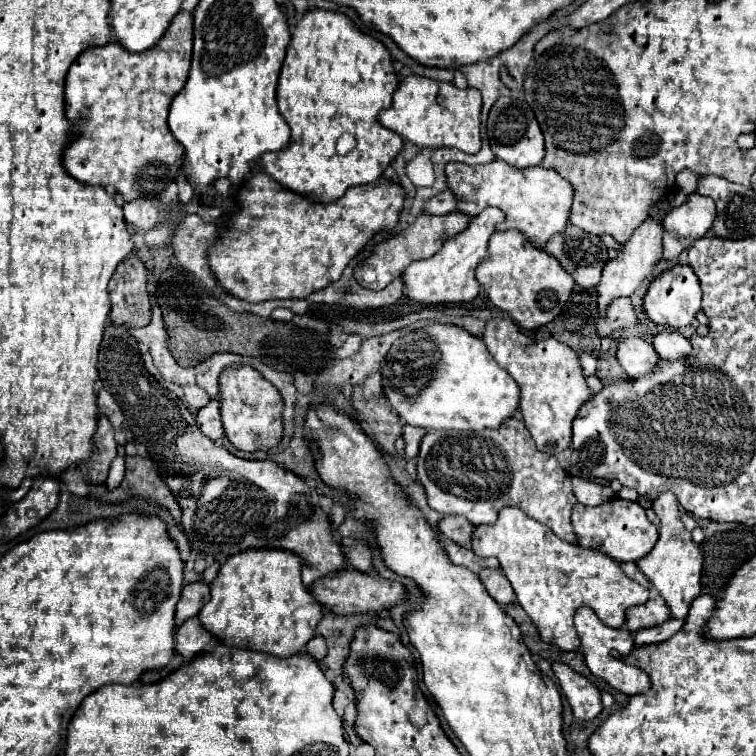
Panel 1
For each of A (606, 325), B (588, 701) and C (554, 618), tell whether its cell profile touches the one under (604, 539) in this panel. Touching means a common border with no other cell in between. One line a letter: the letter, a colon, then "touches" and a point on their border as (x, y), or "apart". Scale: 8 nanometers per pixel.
A: apart
B: apart
C: touches (599, 551)

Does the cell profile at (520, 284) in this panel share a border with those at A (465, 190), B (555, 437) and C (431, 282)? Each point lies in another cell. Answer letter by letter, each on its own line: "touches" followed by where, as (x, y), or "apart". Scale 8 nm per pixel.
A: touches (522, 233)
B: touches (518, 324)
C: touches (482, 261)

